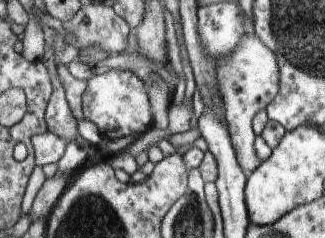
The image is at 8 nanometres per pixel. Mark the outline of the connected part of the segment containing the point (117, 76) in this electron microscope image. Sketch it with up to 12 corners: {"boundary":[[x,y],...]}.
{"boundary":[[129,70],[92,76],[87,120],[117,140],[154,125],[147,85]]}

